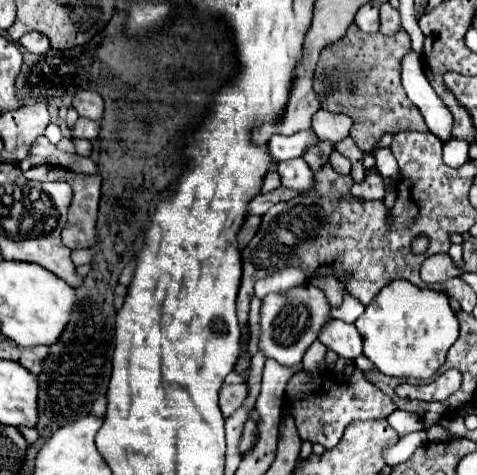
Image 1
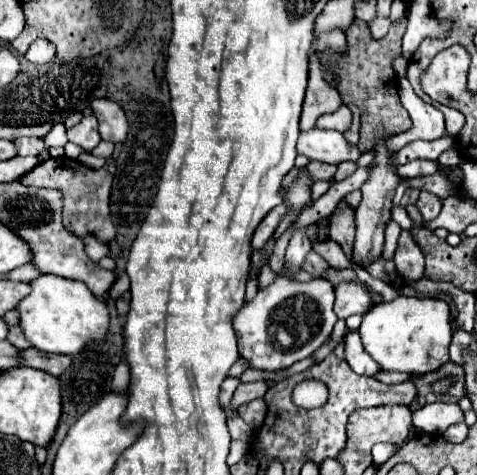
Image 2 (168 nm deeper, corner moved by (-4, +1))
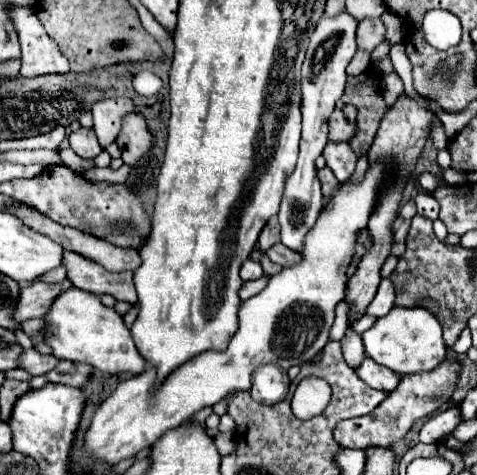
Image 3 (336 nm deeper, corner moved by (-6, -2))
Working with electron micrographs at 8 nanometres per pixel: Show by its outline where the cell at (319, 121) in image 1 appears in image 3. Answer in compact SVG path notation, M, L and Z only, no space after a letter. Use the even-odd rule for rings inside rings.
M335 110L329 118L329 140L333 142L347 142L355 134L355 126L347 122L341 110Z

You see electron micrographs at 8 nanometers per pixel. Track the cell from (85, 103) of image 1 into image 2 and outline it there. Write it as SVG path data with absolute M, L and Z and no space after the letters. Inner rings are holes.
M95 99L91 107L99 121L101 139L111 141L111 143L123 143L129 131L123 109L115 101L109 101L109 99Z

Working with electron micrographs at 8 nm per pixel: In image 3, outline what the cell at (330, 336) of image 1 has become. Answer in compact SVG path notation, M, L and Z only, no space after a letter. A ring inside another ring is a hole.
M369 356L355 368L355 374L365 382L369 384L371 388L377 388L377 390L395 390L401 376L391 372L389 368L385 366L379 366L375 360L371 360Z

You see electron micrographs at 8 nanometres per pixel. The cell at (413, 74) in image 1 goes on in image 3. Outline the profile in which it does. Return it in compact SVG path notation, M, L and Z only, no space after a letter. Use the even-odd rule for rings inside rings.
M435 10L425 12L419 28L425 42L437 50L449 50L461 40L461 22L453 14L437 14Z

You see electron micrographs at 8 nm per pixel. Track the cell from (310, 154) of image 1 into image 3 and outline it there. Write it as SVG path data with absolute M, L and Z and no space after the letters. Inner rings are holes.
M327 166L319 170L319 180L321 180L321 184L323 184L323 196L325 196L325 198L331 196L331 194L337 190L337 186L339 186L339 180L335 178L335 174L333 174Z

